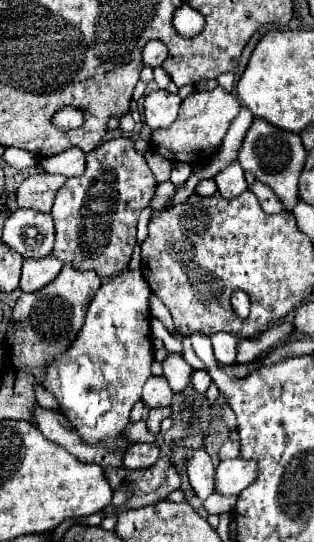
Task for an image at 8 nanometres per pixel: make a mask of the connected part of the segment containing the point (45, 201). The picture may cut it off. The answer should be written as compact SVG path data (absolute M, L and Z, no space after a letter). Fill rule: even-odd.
M37 173L21 183L17 189L17 203L25 209L35 209L41 213L51 213L55 193L65 185L65 175Z

